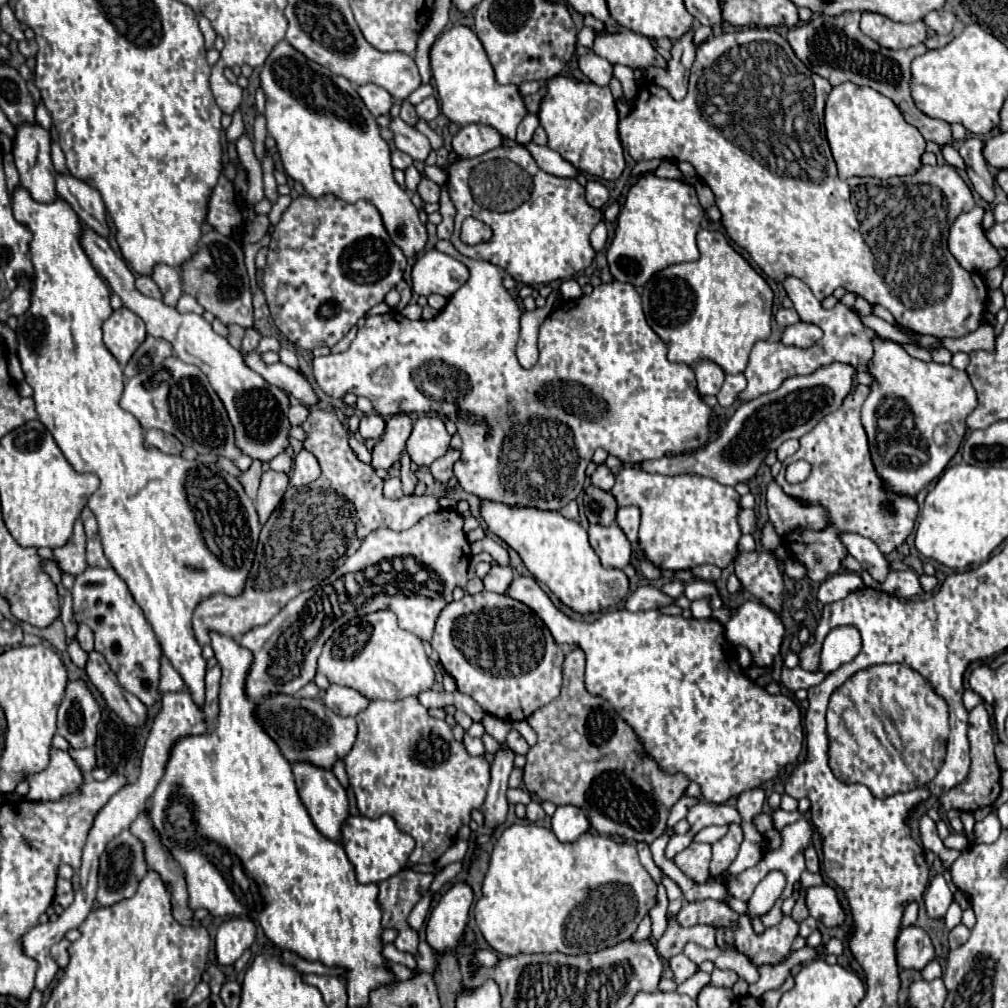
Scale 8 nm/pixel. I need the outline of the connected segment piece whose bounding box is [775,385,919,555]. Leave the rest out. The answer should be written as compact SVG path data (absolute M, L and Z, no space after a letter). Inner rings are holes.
M857 385L837 411L827 415L827 419L821 419L807 435L803 435L799 439L799 451L783 461L783 469L775 481L787 495L799 495L799 499L807 499L807 503L823 503L823 507L831 511L831 527L835 527L835 531L851 531L869 537L879 551L887 555L911 535L919 509L915 499L883 491L883 485L871 467L869 443L861 425L861 405L867 395L869 387ZM799 459L805 459L811 465L811 475L803 483L791 485L785 481L785 467Z

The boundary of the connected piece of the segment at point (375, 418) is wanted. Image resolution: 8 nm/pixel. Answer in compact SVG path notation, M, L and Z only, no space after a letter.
M363 415L359 423L359 433L363 439L379 439L385 431L385 421L379 415Z

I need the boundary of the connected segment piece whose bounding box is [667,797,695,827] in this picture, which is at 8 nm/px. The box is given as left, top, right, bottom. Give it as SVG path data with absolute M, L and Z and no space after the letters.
M683 797L683 799L679 799L679 801L671 807L671 811L669 811L667 827L673 827L677 821L681 821L681 819L687 815L687 811L689 811L691 805L695 805L695 799L691 799L691 797Z

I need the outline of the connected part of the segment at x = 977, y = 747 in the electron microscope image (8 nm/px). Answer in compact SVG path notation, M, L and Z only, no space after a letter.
M977 705L971 713L969 713L969 743L971 743L971 769L969 769L969 777L967 777L967 793L945 793L939 797L941 807L945 811L949 809L959 809L959 811L977 811L981 807L993 805L995 799L1001 793L1001 771L995 763L995 755L993 755L993 729L989 723L989 715L985 711L983 705Z

